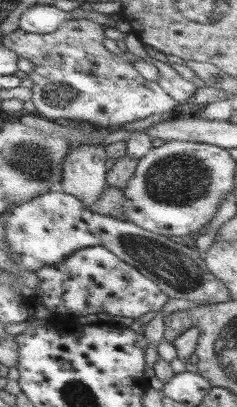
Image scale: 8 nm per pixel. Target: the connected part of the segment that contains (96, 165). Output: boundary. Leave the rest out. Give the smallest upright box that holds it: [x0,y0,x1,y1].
[61,145,106,205]

